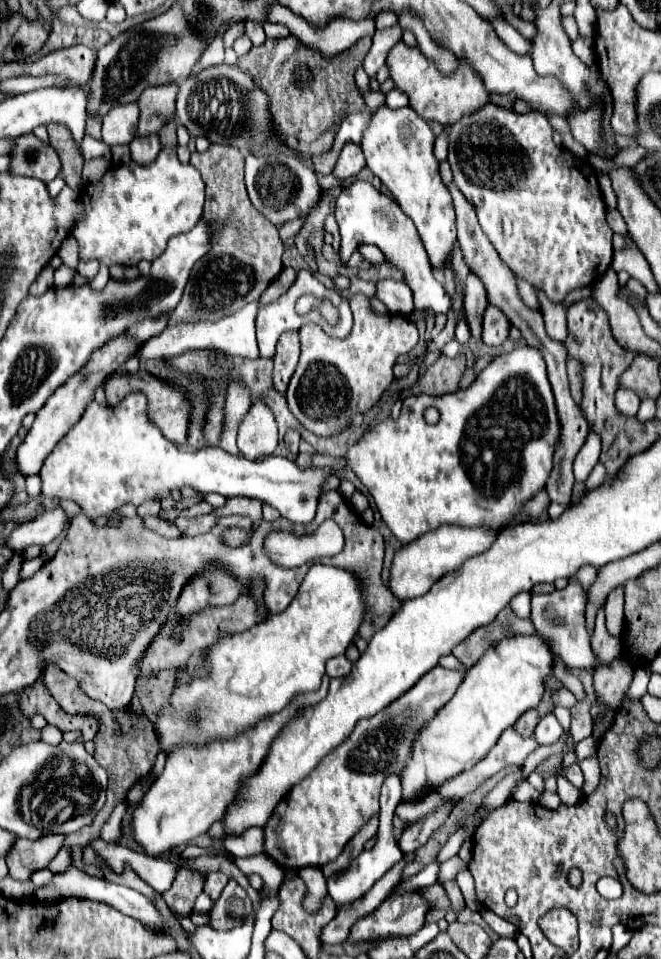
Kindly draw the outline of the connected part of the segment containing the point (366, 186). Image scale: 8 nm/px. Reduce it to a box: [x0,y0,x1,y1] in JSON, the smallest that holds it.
[335,180,451,314]

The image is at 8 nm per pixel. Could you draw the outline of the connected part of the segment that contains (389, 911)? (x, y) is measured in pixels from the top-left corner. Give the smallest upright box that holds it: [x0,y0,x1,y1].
[347,890,427,942]

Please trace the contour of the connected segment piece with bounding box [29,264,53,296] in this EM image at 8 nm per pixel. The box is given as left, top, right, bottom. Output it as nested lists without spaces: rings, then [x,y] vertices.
[[[47,264],[47,266],[39,272],[39,278],[31,284],[29,294],[31,294],[31,296],[41,296],[41,294],[47,292],[51,286],[53,286],[53,268],[51,268],[51,264]]]

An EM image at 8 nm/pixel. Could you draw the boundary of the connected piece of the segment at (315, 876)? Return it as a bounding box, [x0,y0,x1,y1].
[299,866,329,914]

